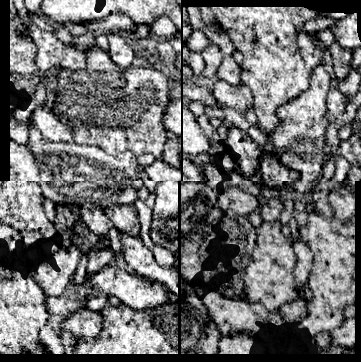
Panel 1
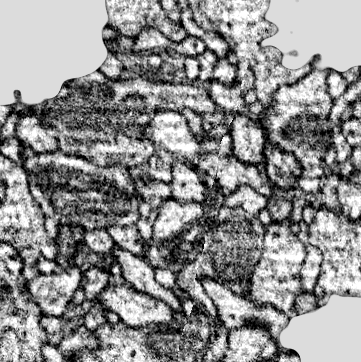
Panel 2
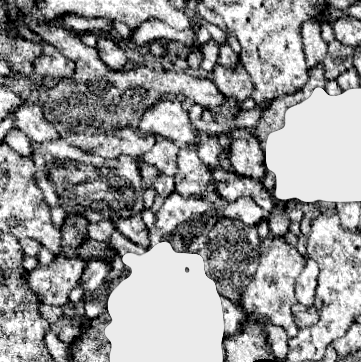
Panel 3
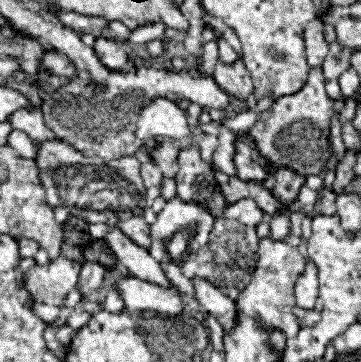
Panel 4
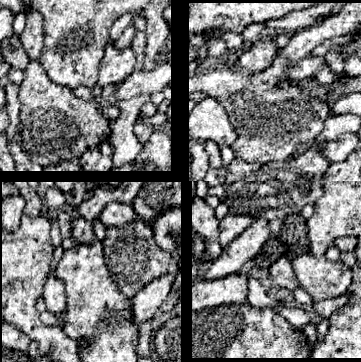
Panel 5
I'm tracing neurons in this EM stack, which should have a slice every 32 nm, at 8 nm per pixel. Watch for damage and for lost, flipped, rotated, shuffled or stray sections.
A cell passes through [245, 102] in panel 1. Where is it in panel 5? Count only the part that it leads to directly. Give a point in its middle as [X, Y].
[116, 64]

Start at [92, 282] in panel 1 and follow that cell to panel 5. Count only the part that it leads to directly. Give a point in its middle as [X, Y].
[202, 295]

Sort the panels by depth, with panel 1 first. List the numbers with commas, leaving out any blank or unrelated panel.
1, 2, 3, 4, 5

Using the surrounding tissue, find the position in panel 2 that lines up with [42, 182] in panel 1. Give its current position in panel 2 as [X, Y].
[42, 200]

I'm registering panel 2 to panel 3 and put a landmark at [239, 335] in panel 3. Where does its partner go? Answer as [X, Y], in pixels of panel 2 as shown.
[242, 325]

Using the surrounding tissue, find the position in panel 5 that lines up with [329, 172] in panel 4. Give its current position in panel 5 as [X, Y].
[21, 162]

